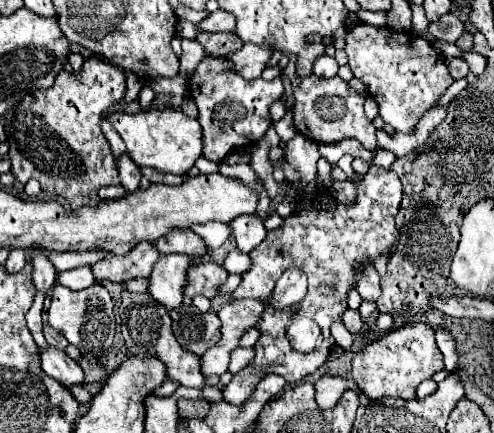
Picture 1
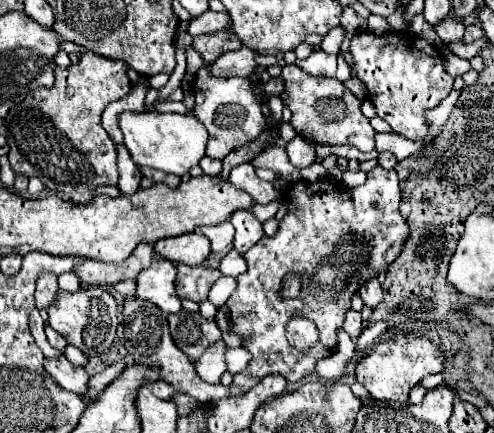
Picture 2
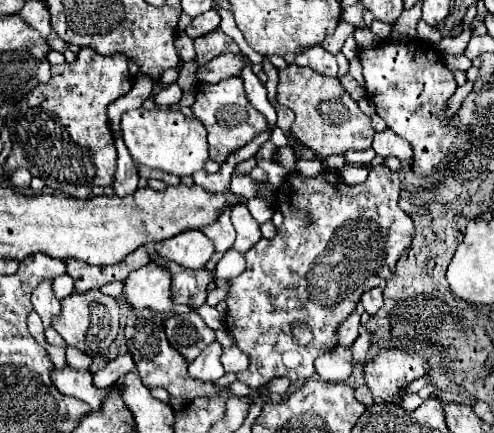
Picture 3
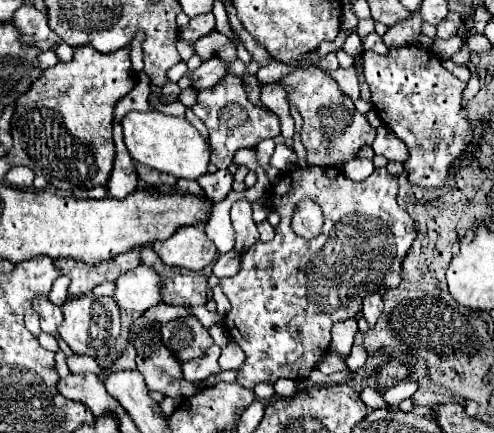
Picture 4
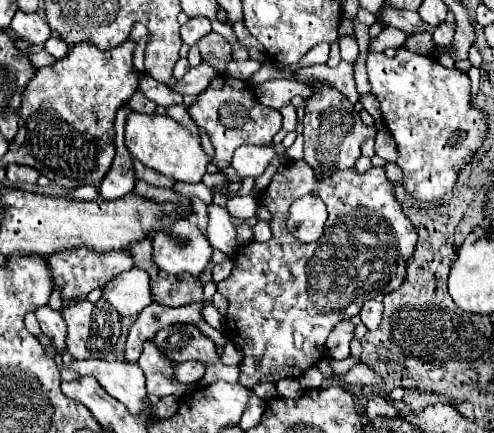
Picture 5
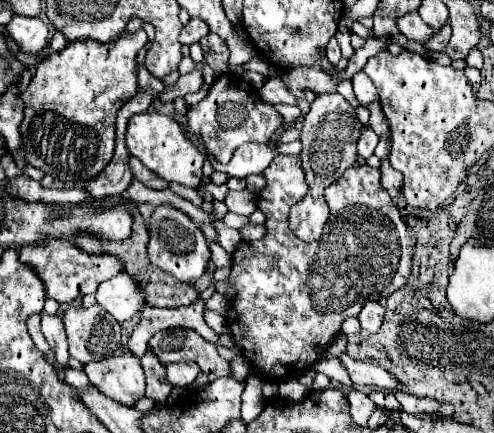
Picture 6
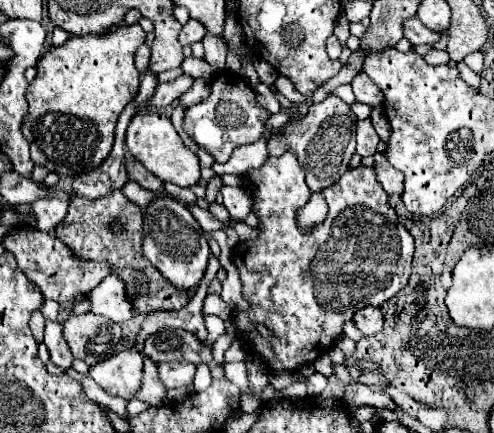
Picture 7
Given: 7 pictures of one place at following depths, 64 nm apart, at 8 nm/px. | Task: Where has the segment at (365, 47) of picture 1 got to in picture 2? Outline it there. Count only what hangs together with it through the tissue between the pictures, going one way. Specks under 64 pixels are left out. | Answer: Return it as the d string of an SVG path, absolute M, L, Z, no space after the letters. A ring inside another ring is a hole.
M362 32L352 38L350 54L354 58L358 78L370 92L368 100L376 106L376 114L400 136L426 146L430 134L426 110L436 108L454 86L454 78L444 68L442 54L434 46L406 32L388 32L384 36Z

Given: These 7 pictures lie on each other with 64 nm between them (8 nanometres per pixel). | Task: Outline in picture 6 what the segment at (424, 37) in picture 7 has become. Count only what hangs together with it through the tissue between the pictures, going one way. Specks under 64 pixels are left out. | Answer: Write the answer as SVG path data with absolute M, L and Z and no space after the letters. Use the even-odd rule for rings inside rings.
M418 12L402 16L402 20L398 22L398 28L408 40L414 40L414 42L428 42L434 36L434 30L420 20Z

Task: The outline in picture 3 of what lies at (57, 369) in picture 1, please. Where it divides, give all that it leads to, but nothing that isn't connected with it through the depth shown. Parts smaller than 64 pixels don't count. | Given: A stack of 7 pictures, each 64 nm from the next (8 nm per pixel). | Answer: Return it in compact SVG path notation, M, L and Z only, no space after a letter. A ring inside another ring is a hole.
M68 366L64 370L54 368L52 380L54 380L54 386L58 388L58 392L86 402L92 410L100 410L102 402L108 396L108 390L96 388L92 384L92 374L88 370L72 370Z

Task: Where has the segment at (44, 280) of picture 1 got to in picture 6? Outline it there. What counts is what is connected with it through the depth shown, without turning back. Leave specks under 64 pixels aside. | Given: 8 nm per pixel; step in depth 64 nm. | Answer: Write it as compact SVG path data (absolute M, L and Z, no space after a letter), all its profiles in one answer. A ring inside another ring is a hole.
M42 312L42 334L48 342L48 346L54 352L54 360L56 364L60 364L62 368L68 368L68 360L70 360L70 352L68 352L68 344L66 344L66 332L64 332L64 324L58 316L48 316Z

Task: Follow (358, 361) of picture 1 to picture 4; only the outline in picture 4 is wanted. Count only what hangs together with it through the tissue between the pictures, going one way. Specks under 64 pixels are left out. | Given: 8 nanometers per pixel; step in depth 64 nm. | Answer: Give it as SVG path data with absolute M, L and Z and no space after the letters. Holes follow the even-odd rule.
M386 362L386 364L382 366L382 370L380 370L378 384L384 386L384 388L390 388L390 386L394 386L396 382L404 380L406 374L408 374L408 370L406 370L402 364L398 364L398 362Z

